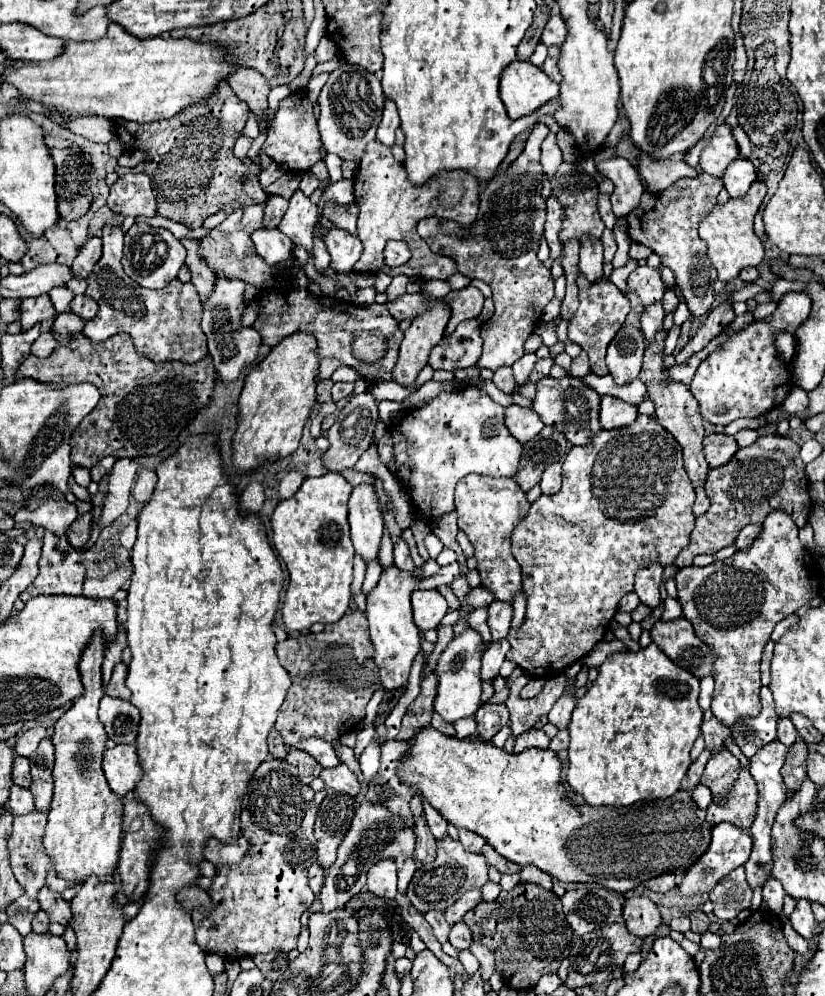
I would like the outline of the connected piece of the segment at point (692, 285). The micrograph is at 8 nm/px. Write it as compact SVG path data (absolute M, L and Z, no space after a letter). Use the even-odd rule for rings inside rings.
M699 173L695 179L679 179L663 193L683 193L669 197L667 201L663 195L657 199L657 195L651 195L645 191L641 205L627 217L629 221L629 237L637 243L643 243L653 249L661 257L661 263L667 265L675 273L677 287L681 289L685 303L695 319L705 315L713 305L713 283L717 279L717 271L711 265L705 243L701 243L697 235L697 227L705 215L715 207L715 199L719 191L723 189L723 181L717 177L711 177L707 173ZM663 201L663 203L661 203Z

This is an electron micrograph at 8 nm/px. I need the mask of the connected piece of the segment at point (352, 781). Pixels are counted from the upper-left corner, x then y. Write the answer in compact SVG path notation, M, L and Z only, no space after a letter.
M341 763L335 769L323 769L319 777L323 779L325 787L335 791L335 793L343 793L343 795L353 795L355 797L359 793L359 789L361 789L357 777L349 771L349 767L345 763Z

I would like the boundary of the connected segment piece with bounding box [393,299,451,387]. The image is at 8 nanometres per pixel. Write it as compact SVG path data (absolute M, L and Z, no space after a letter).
M435 299L435 305L423 315L415 317L399 347L399 359L393 367L393 381L401 387L413 387L419 371L427 365L431 349L441 341L451 309Z

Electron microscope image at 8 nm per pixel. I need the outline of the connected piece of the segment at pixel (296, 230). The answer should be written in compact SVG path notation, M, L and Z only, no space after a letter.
M297 189L289 199L289 209L279 223L279 231L285 233L293 241L293 245L301 245L311 251L313 227L319 223L319 219L321 215L317 211L317 205L313 205L309 197L305 197L301 189Z

